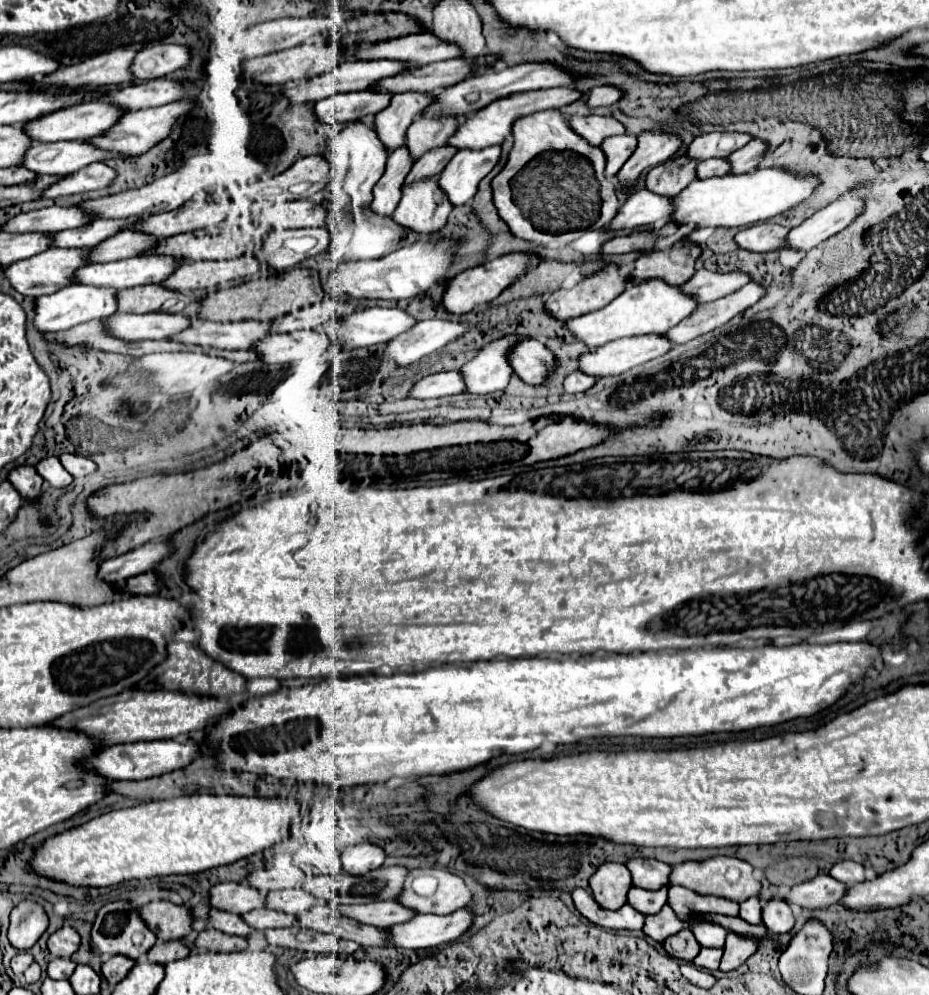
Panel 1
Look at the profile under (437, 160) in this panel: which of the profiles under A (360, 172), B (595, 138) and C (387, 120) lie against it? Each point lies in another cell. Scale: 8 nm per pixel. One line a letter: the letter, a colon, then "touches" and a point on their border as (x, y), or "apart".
A: apart
B: apart
C: apart

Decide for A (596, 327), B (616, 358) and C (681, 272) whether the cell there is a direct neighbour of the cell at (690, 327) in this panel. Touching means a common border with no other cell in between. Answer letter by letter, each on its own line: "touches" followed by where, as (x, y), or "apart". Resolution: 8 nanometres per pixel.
A: touches (681, 321)
B: touches (667, 340)
C: apart

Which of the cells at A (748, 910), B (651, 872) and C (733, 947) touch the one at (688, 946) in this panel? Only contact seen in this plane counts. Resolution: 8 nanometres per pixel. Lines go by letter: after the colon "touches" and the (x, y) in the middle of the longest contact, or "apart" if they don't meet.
A: apart
B: apart
C: apart

